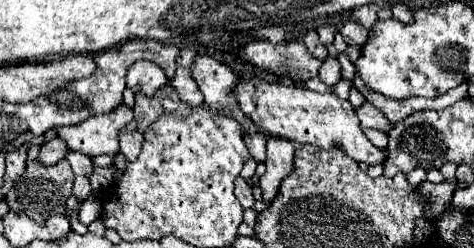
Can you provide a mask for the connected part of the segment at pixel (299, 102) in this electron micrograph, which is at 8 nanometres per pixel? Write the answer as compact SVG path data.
M253 77L251 81L239 81L235 89L235 99L239 101L243 113L249 115L263 133L285 137L301 145L315 145L321 149L341 147L347 157L367 165L381 165L387 157L387 151L375 147L361 131L359 117L353 105L349 101L337 99L337 95L333 93L317 93L307 87L287 87L281 83L267 83L259 77Z

